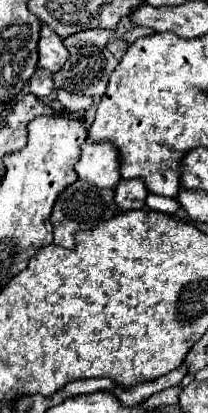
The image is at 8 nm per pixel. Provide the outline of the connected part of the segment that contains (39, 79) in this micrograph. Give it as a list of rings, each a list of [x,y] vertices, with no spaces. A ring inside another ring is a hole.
[[[37,68],[35,74],[29,80],[31,94],[37,96],[37,98],[45,98],[45,96],[49,96],[53,92],[53,88],[55,88],[53,86],[53,74],[49,70],[45,70],[45,68]]]

